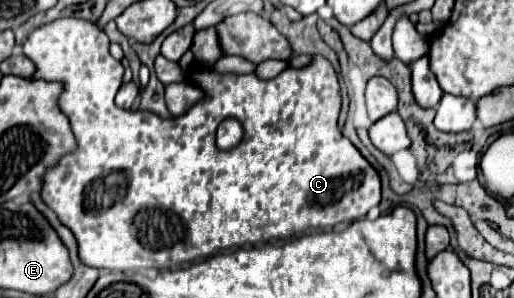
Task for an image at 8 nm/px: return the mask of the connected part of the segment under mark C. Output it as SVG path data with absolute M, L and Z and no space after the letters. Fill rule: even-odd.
M60 18L60 20L54 20L50 24L44 24L44 26L36 28L26 38L24 54L38 68L36 74L34 74L36 78L64 82L64 92L60 96L60 108L70 118L74 136L78 140L78 150L64 156L56 168L48 170L48 174L44 176L42 198L58 214L58 218L68 228L72 228L72 232L74 232L74 236L78 240L80 260L86 266L100 268L100 270L118 270L118 272L142 270L143 272L149 272L149 278L154 279L160 271L176 270L180 265L192 262L192 260L196 260L200 256L208 258L214 252L220 252L220 250L226 250L226 248L232 248L232 246L244 246L246 242L248 244L268 242L272 238L290 238L294 234L304 234L304 232L310 232L310 230L328 228L328 226L334 226L334 224L344 222L344 220L358 220L358 218L364 218L372 206L380 204L380 174L378 174L378 170L338 130L338 124L336 124L336 118L334 118L334 110L340 110L338 76L336 76L332 64L320 54L314 54L312 62L308 66L302 66L302 68L288 66L274 80L258 80L254 74L244 74L244 76L226 74L226 76L220 76L214 70L202 70L202 68L196 68L192 72L188 70L186 72L188 78L192 78L192 82L198 84L206 92L206 100L192 106L180 118L168 118L168 120L162 120L162 118L154 116L152 112L120 110L114 104L115 94L122 85L124 68L122 68L122 64L118 60L112 58L110 40L94 22L86 22L86 20L78 20L78 18ZM226 116L238 118L242 122L242 128L244 128L242 142L236 148L232 148L230 152L218 150L218 146L214 142L216 128Z

